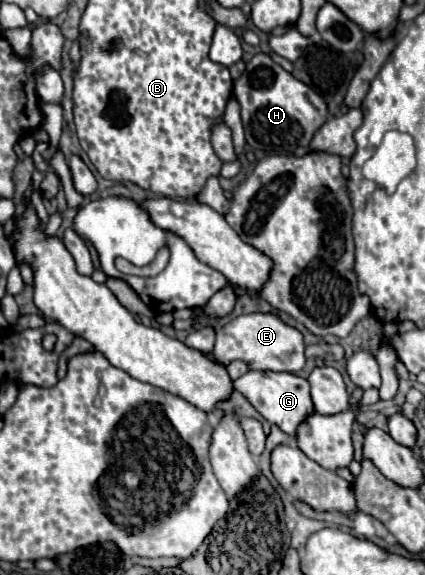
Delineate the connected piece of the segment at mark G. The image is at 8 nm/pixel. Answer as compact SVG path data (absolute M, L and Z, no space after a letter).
M248 370L248 374L242 374L240 378L232 380L232 386L242 392L248 402L270 422L276 424L282 432L296 436L296 428L300 422L308 418L308 414L314 412L312 398L310 398L310 384L306 378L300 378L296 374L288 372L272 372L272 370Z

